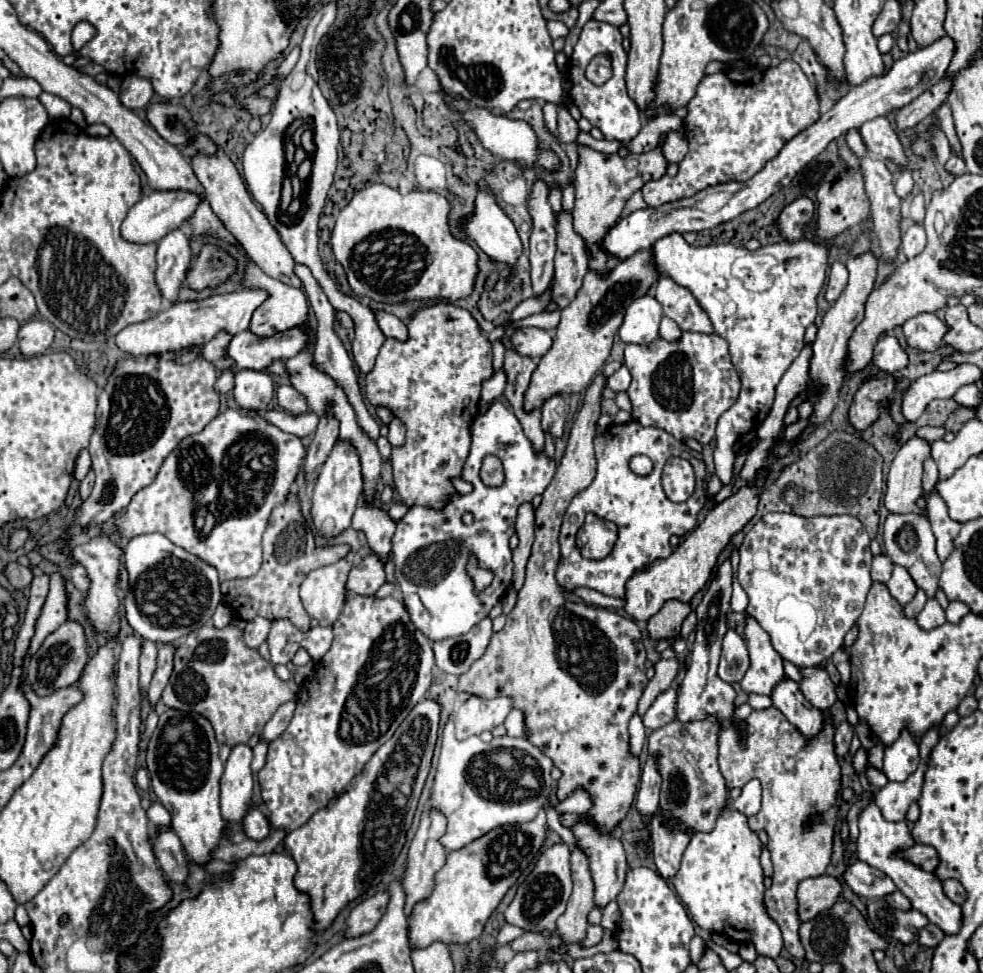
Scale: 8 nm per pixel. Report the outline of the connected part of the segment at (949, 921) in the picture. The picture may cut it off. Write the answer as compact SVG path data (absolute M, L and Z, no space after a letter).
M869 802L869 806L859 816L857 858L867 862L873 868L885 872L895 882L895 886L911 900L913 910L919 910L921 914L925 914L931 924L939 926L945 934L955 934L955 932L959 932L959 926L961 926L961 908L943 894L941 880L937 880L937 876L933 872L921 872L921 868L917 868L915 864L909 864L909 860L905 860L903 856L901 858L897 856L897 852L901 848L909 848L909 844L915 844L915 840L913 840L913 836L909 836L909 832L911 830L907 828L905 822L883 820L879 808L873 802Z

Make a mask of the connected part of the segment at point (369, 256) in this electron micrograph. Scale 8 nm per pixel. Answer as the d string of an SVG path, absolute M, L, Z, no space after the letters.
M371 184L351 198L341 210L335 228L331 232L331 246L337 262L343 264L349 286L357 296L369 296L375 302L399 304L405 300L445 300L457 302L473 292L475 278L479 274L479 256L473 246L457 238L449 230L451 204L437 192L413 190L401 194L385 184Z

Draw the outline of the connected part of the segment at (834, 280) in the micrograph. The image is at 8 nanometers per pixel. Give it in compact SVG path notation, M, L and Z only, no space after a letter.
M835 262L835 264L831 266L831 270L829 270L827 294L825 294L827 302L835 302L835 300L837 300L837 296L841 296L841 292L843 292L843 288L845 288L845 284L847 284L847 268L845 268L845 264Z

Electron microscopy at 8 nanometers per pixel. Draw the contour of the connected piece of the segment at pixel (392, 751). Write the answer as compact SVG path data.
M431 698L421 700L347 790L315 812L307 824L287 834L285 848L299 868L295 886L311 896L317 930L331 926L347 902L375 888L401 852L431 768L439 718L441 704Z

